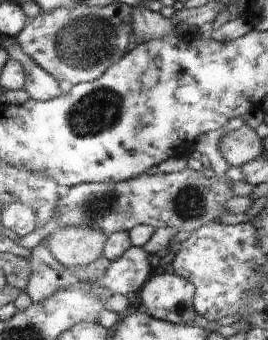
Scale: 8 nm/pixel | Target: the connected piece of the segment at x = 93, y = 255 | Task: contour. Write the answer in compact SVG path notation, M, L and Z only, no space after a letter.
M82 226L57 227L42 240L50 254L64 267L87 266L103 256L107 242L104 232Z

